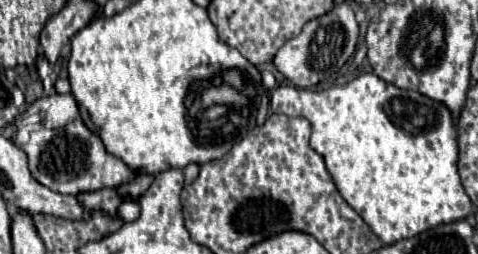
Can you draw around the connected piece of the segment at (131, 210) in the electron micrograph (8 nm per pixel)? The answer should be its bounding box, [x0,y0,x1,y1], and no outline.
[117,200,141,222]

